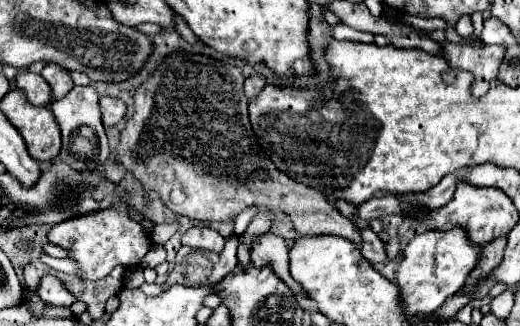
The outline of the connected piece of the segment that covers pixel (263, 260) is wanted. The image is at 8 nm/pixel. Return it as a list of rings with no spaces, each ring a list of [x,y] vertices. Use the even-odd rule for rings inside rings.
[[[262,233],[256,237],[256,241],[250,247],[250,259],[252,265],[262,267],[262,265],[272,265],[274,273],[298,295],[306,295],[304,289],[290,277],[288,271],[288,245],[286,241],[276,235],[276,233]]]

